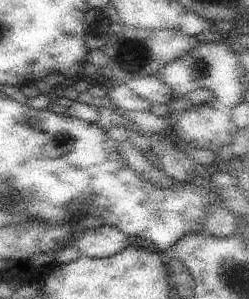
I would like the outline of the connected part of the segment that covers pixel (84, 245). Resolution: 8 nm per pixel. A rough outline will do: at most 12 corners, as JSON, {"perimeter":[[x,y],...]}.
{"perimeter":[[105,225],[88,228],[75,242],[82,255],[122,252],[130,236]]}

